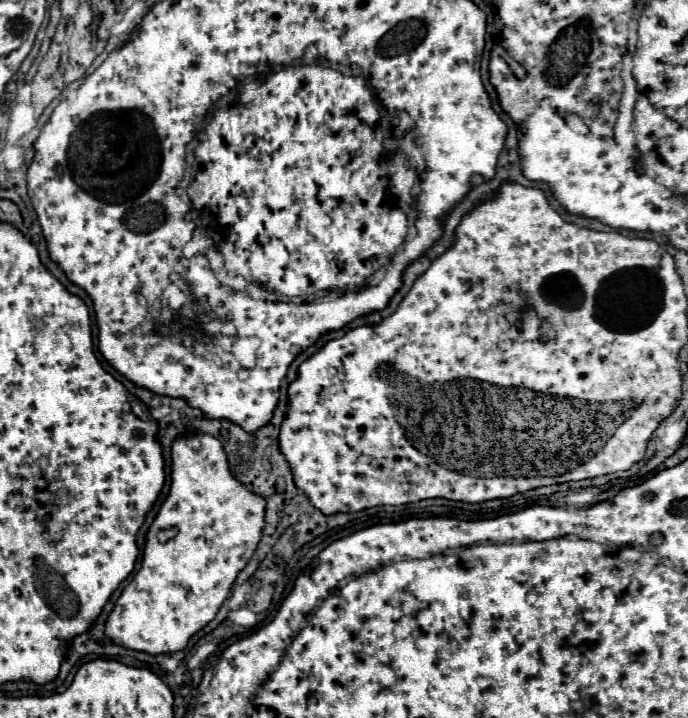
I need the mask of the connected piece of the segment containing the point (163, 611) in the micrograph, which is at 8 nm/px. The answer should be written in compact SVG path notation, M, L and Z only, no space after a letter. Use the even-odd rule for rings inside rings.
M185 435L183 439L177 439L173 443L173 449L171 449L171 455L173 455L173 465L171 465L171 491L167 495L167 499L163 501L153 525L149 527L149 533L147 533L147 545L145 545L145 551L143 551L143 563L141 563L141 569L135 573L135 577L131 579L131 583L123 589L121 597L117 599L107 623L105 623L105 633L107 637L111 637L115 643L119 645L125 645L129 649L135 649L135 651L145 651L145 653L151 653L151 655L157 655L157 653L173 653L173 651L181 651L187 647L187 641L191 639L191 635L195 635L199 629L203 629L213 617L215 613L219 611L219 607L223 605L223 601L227 599L229 591L231 591L231 585L237 577L237 573L247 565L247 561L251 559L251 555L255 553L257 549L257 543L261 539L261 529L263 529L263 517L265 517L265 499L247 491L229 471L229 465L227 465L227 457L225 457L225 451L223 451L223 445L211 437L211 435ZM161 531L167 531L169 535L165 535L165 543L161 543L159 539L159 533Z

